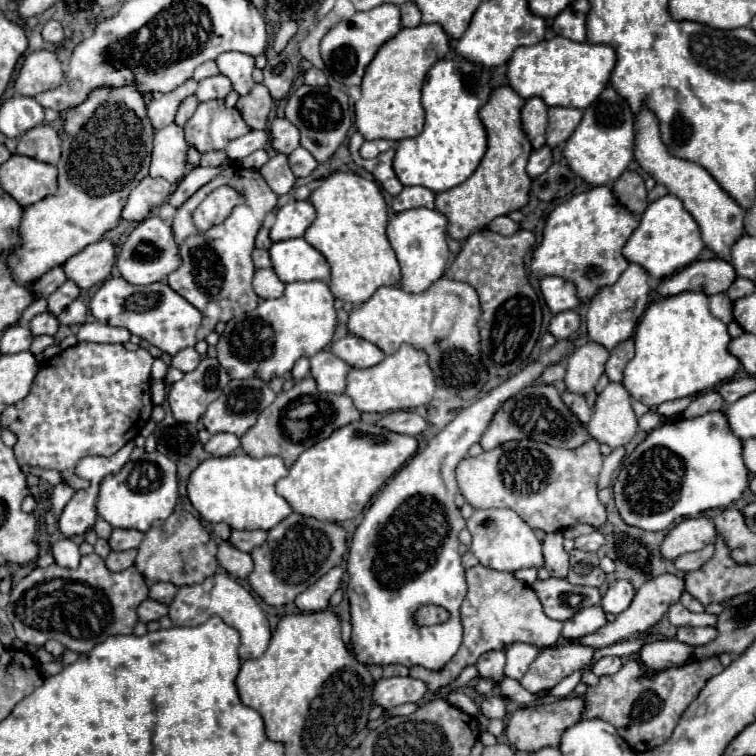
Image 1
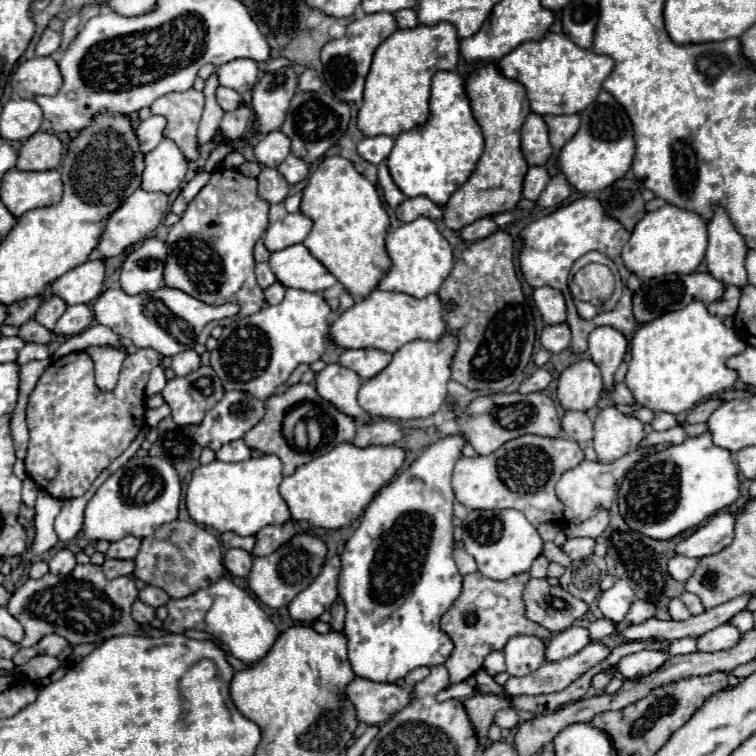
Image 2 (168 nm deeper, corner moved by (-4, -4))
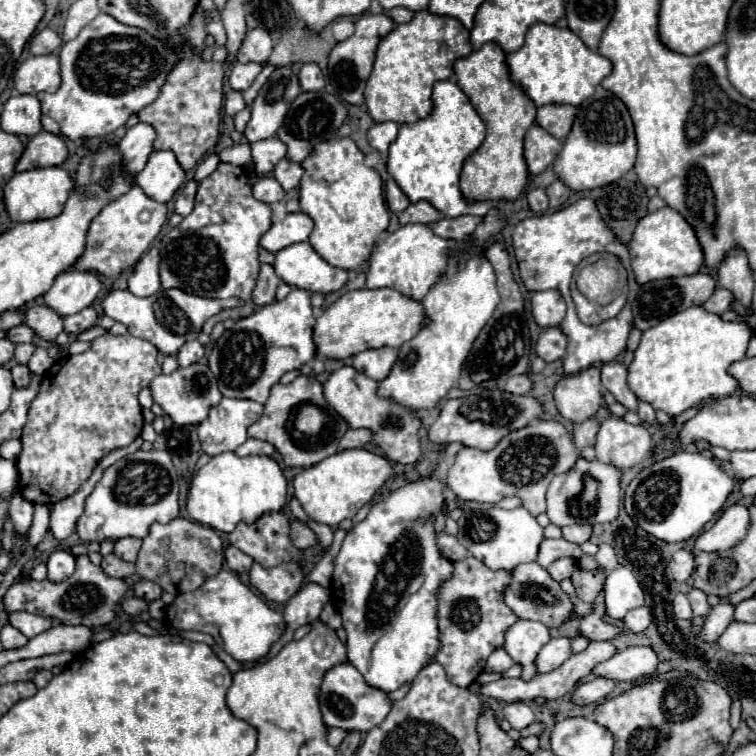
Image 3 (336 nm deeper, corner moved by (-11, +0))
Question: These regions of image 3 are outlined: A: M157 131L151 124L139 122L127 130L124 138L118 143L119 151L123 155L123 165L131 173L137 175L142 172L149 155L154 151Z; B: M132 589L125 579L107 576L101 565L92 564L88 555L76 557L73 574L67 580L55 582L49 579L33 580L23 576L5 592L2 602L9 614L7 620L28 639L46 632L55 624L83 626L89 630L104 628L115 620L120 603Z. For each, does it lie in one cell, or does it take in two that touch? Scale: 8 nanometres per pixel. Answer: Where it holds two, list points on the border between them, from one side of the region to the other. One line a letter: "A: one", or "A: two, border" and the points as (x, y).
A: one
B: two, border (8, 613), (15, 610), (24, 610), (37, 615), (45, 615), (55, 623)

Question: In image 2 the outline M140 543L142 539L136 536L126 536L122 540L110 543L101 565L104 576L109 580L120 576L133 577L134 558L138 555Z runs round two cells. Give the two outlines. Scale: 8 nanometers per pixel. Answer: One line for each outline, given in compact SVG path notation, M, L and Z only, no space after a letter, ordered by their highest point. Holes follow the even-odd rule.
M126 536L122 540L110 543L110 547L105 552L105 558L134 561L138 555L140 543L142 543L141 538Z
M105 558L101 565L104 576L109 580L119 578L120 576L133 577L134 561Z

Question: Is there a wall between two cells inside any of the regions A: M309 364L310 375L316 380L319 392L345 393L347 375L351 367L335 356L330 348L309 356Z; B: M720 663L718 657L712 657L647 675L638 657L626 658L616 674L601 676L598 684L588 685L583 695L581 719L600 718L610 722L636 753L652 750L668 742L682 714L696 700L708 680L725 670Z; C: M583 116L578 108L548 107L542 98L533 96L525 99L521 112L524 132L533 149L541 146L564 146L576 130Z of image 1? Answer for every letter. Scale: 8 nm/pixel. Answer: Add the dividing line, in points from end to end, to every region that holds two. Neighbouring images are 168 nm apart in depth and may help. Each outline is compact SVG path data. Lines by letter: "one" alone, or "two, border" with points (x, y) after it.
A: one
B: one
C: two, border (549, 107), (547, 109), (548, 123), (545, 131), (547, 144)

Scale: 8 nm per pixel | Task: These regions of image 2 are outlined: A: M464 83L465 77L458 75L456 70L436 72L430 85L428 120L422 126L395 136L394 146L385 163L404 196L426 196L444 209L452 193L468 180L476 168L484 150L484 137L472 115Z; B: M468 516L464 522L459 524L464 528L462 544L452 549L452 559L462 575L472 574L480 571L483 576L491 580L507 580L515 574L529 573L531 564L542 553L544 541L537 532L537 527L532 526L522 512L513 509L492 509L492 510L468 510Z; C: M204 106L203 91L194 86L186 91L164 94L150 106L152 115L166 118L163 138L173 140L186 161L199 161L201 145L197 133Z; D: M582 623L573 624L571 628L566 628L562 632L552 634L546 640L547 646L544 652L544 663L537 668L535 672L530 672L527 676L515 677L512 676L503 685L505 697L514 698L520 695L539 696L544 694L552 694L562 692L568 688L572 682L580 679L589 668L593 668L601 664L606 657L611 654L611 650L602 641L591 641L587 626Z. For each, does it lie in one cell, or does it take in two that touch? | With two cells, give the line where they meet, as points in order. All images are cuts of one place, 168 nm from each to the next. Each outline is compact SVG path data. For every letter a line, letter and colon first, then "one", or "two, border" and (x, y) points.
A: one
B: two, border (461, 544), (463, 549), (475, 561), (478, 570)
C: one
D: two, border (590, 640), (577, 652), (567, 657), (544, 662)

